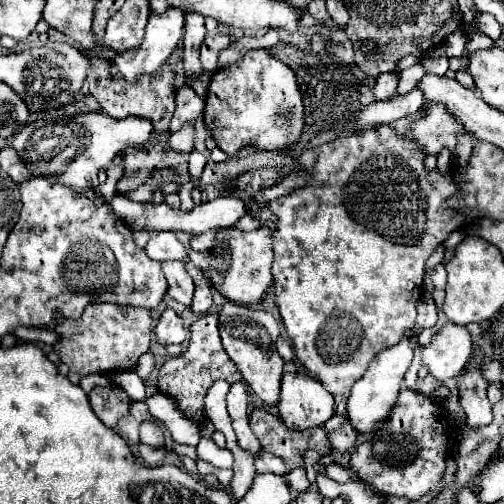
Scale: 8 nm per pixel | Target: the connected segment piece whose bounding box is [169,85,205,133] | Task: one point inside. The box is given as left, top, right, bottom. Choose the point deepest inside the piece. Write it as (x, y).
(190, 106)

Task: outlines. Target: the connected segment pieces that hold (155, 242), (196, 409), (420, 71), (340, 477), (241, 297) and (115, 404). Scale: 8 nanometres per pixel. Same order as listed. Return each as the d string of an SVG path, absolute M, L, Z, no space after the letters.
M171 231L153 233L151 241L145 247L145 253L149 255L149 259L157 259L157 261L169 261L169 259L185 261L189 257L185 245Z
M209 313L191 325L191 337L189 337L187 349L181 355L171 357L163 363L163 367L159 369L157 387L177 403L179 411L185 417L201 425L205 423L205 413L203 413L205 393L217 379L225 379L227 383L237 383L241 381L241 371L237 371L237 367L229 363L229 355L225 355L225 349L221 347L219 329L217 329L217 313Z
M416 64L412 68L403 70L400 75L399 85L395 95L404 95L413 89L419 80L424 76L425 71L421 64Z
M338 465L326 467L326 475L339 483L345 483L350 479L349 472Z
M261 227L255 231L241 231L241 229L221 229L213 241L213 255L219 259L229 261L227 271L207 269L211 287L241 305L259 305L267 291L273 287L275 279L271 275L271 263L273 263L273 231L269 227Z
M93 387L89 393L89 401L97 417L107 425L115 427L117 419L129 415L129 397L127 393L115 393L111 387L109 393L105 393L105 387Z

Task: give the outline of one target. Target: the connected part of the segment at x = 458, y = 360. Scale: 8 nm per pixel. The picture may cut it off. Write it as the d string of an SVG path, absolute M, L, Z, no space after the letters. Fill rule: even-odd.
M445 323L429 347L423 347L423 365L441 381L455 379L473 353L473 341L465 327Z

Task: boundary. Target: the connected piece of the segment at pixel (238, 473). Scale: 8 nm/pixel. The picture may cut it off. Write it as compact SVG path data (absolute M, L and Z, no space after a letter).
M239 445L231 449L234 455L233 480L230 488L233 489L235 499L241 499L250 489L253 483L253 475L257 475L253 465L253 455L249 451L243 451Z

